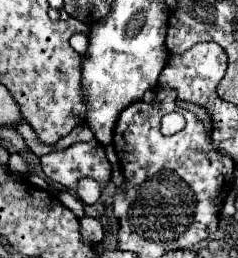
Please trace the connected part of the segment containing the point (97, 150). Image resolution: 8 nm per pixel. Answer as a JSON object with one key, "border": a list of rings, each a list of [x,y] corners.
{"border":[[[97,140],[77,142],[67,150],[41,156],[41,168],[45,176],[71,190],[75,190],[81,176],[91,176],[101,186],[105,186],[109,180],[109,160],[105,156],[103,144]]]}

